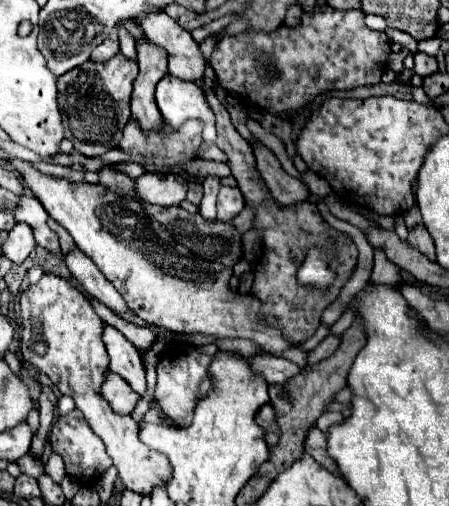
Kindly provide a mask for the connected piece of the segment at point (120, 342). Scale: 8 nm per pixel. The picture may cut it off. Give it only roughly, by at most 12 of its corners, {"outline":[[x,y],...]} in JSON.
{"outline":[[104,326],[110,370],[144,398],[140,352],[116,328]]}

